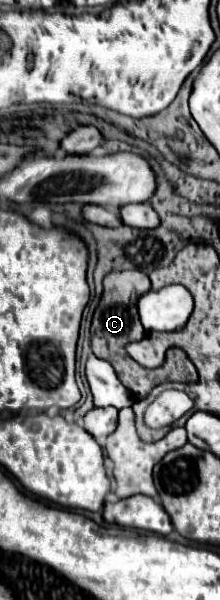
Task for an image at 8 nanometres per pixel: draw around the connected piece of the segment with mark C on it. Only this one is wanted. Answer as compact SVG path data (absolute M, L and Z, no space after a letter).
M125 270L125 272L111 272L105 276L103 280L103 296L99 300L99 306L93 314L93 324L91 324L91 348L93 354L107 360L119 380L125 384L125 388L129 392L133 392L133 396L137 400L145 398L157 384L163 382L195 382L197 380L197 370L195 366L189 362L187 354L181 350L181 362L175 362L175 366L161 366L155 370L143 368L139 366L125 350L125 346L129 342L141 340L145 334L145 328L139 322L139 314L137 314L137 300L147 294L151 290L151 282L147 274L141 274L139 270Z

